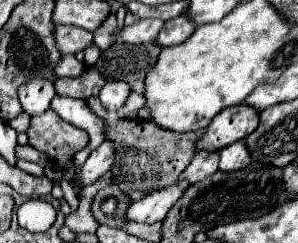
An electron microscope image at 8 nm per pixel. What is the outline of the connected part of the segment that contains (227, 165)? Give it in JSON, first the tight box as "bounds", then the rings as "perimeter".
{"bounds":[219,140,251,172],"perimeter":[[[237,140],[221,150],[221,160],[219,160],[219,170],[231,172],[231,170],[241,170],[251,164],[249,150],[245,150],[245,140]]]}

